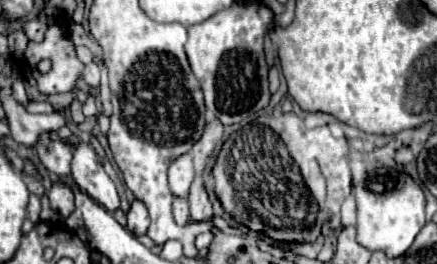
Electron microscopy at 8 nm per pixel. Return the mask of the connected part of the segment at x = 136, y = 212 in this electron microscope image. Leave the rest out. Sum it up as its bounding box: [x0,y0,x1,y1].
[127,201,149,237]

